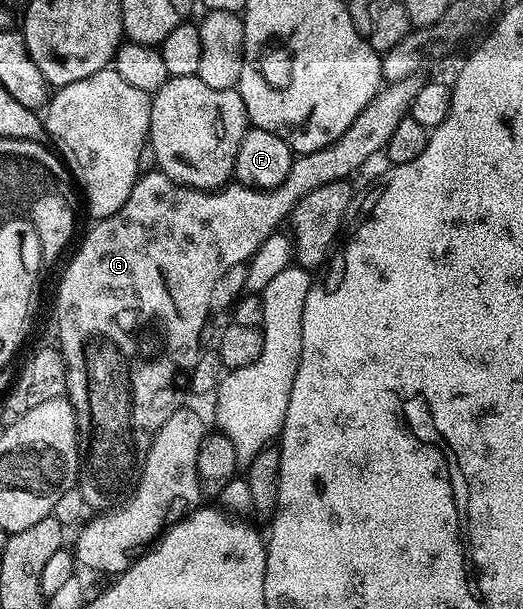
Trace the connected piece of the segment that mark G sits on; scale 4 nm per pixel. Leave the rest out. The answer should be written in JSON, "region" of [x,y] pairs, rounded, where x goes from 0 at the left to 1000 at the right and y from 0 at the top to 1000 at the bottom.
{"region":[[[778,130],[751,140],[728,141],[715,161],[700,172],[700,179],[692,179],[692,186],[685,186],[685,192],[677,192],[669,212],[662,212],[662,218],[654,218],[654,225],[646,225],[646,232],[639,232],[591,255],[566,255],[554,271],[554,284],[547,284],[547,297],[539,297],[539,304],[518,307],[512,314],[495,314],[491,307],[468,307],[465,300],[449,297],[438,299],[419,310],[382,314],[377,307],[359,307],[356,302],[333,299],[315,281],[283,278],[262,292],[256,310],[249,310],[249,323],[241,323],[241,337],[233,337],[233,343],[226,343],[226,350],[201,360],[182,361],[174,368],[178,373],[170,376],[168,388],[161,394],[157,394],[159,391],[151,394],[151,399],[155,397],[153,407],[149,407],[149,399],[143,407],[143,412],[147,411],[145,420],[132,429],[130,440],[124,442],[122,453],[115,458],[115,473],[107,478],[107,557],[115,562],[111,575],[126,599],[126,654],[130,663],[138,667],[138,677],[145,686],[145,711],[153,729],[149,798],[157,816],[164,816],[170,834],[205,836],[231,816],[243,814],[260,798],[260,788],[266,787],[275,754],[283,749],[294,709],[310,704],[310,698],[317,698],[317,691],[325,691],[329,680],[346,667],[344,640],[354,640],[356,624],[365,606],[386,581],[380,547],[390,532],[400,529],[398,509],[405,504],[405,483],[411,481],[413,470],[426,461],[428,450],[442,438],[455,437],[457,432],[459,437],[472,433],[474,427],[482,424],[482,417],[501,402],[501,396],[509,396],[509,389],[516,389],[532,378],[541,360],[545,365],[556,355],[558,346],[566,342],[566,332],[577,323],[585,323],[585,317],[593,317],[600,310],[616,310],[616,304],[631,304],[631,297],[671,296],[673,286],[694,268],[707,266],[719,253],[725,256],[746,232],[746,223],[753,220],[761,199],[782,194],[797,141],[795,130]]]}

